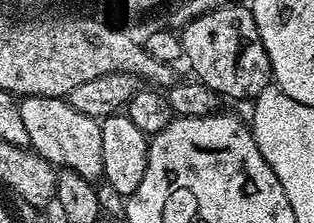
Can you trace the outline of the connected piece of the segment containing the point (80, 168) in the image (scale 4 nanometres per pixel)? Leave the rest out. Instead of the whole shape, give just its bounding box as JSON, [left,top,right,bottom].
[19,95,104,181]

